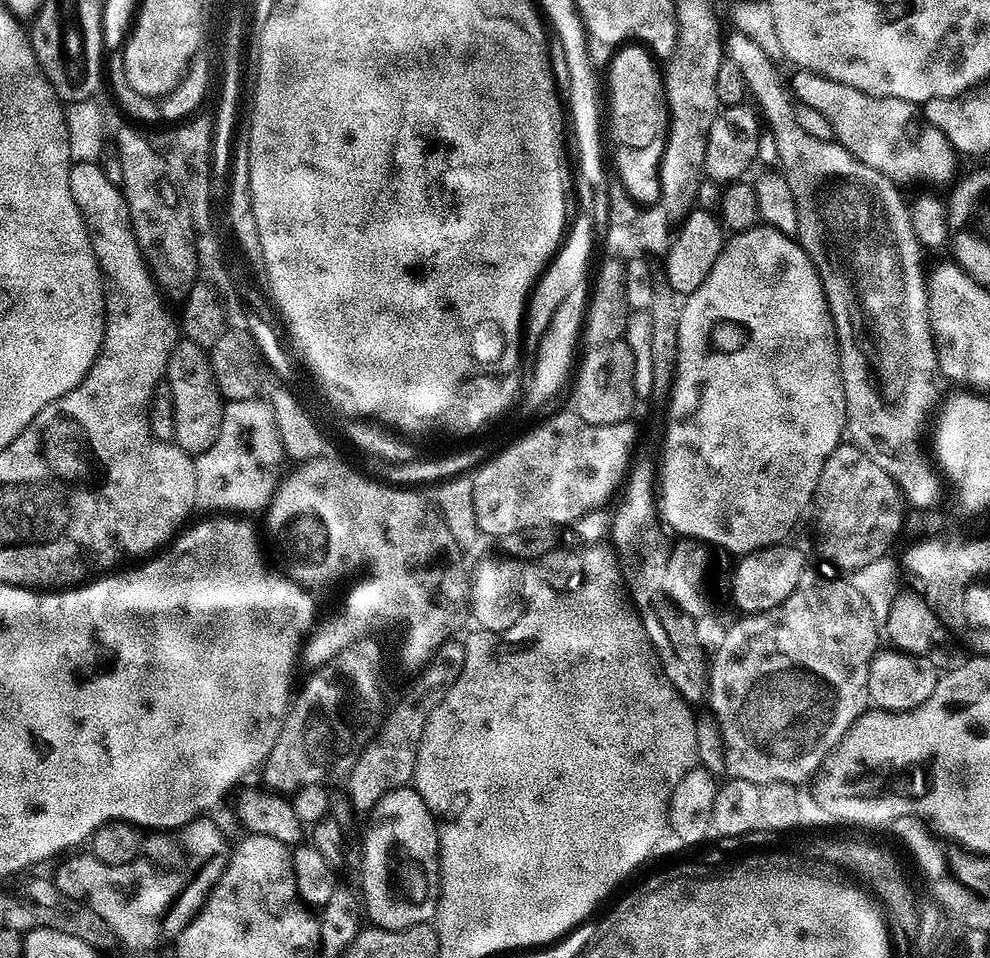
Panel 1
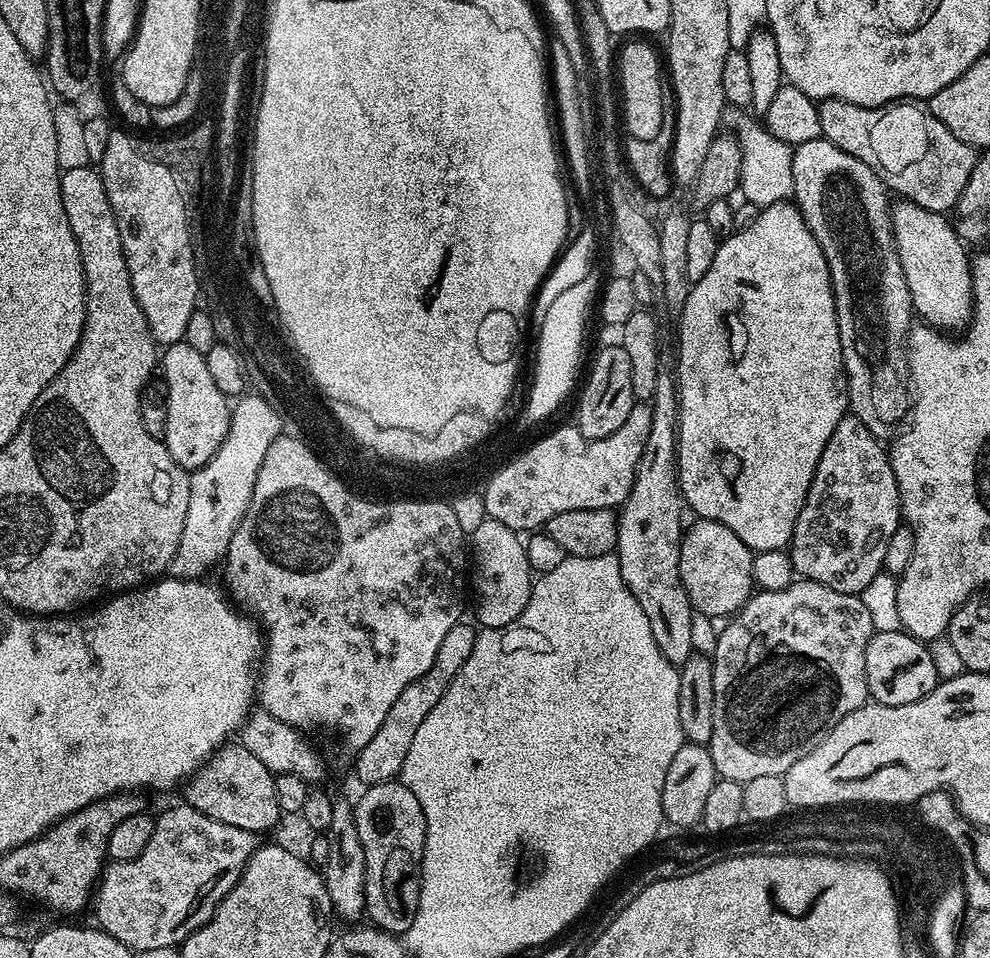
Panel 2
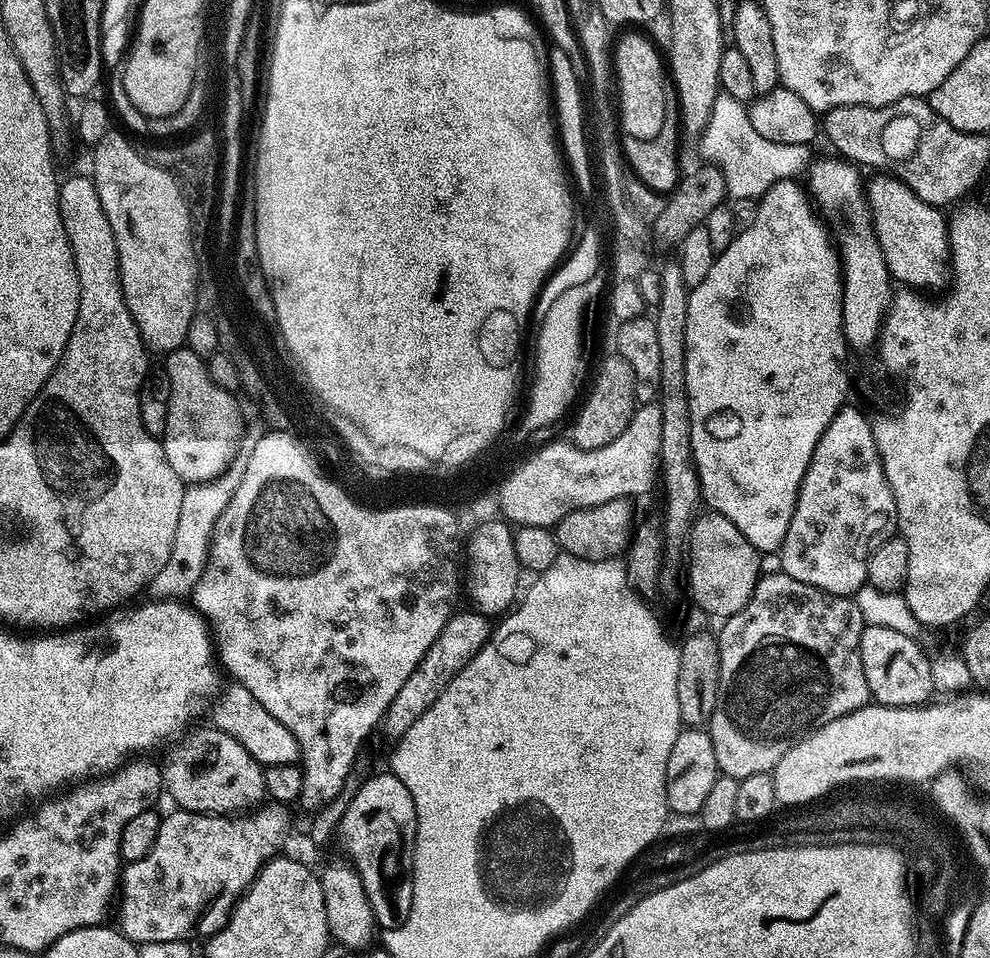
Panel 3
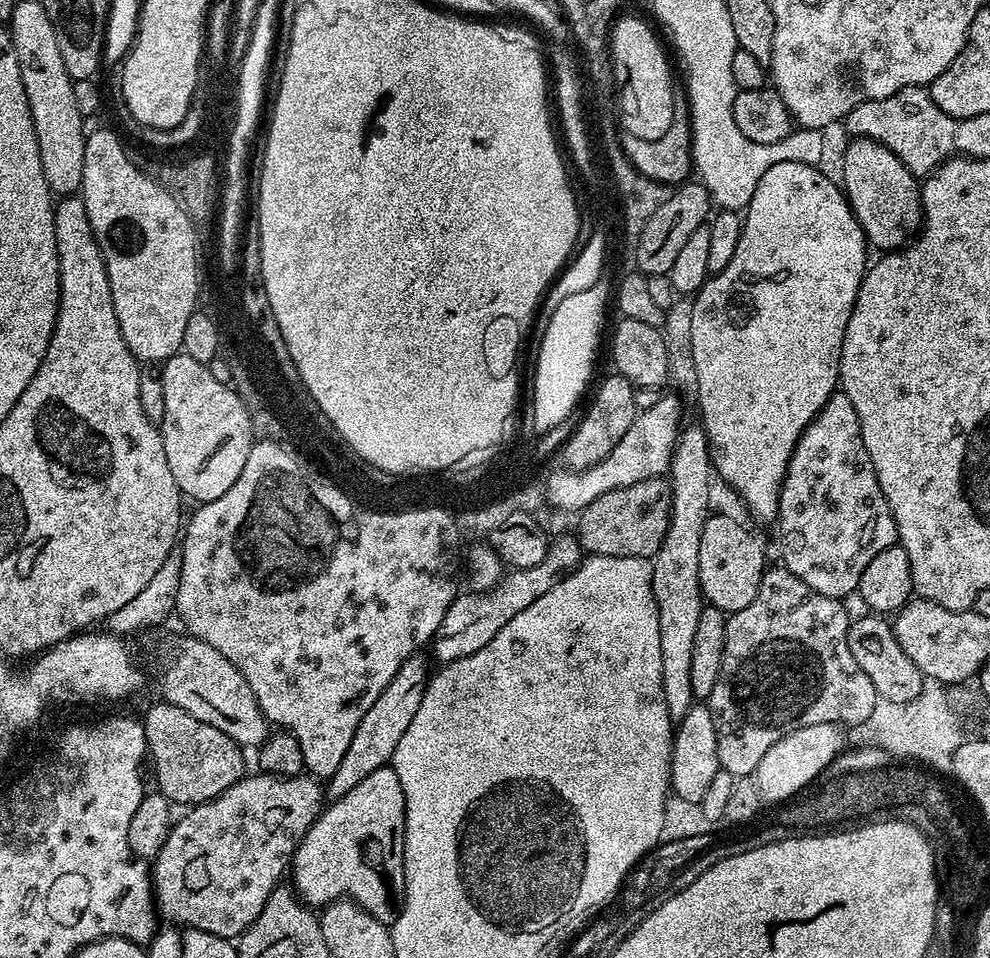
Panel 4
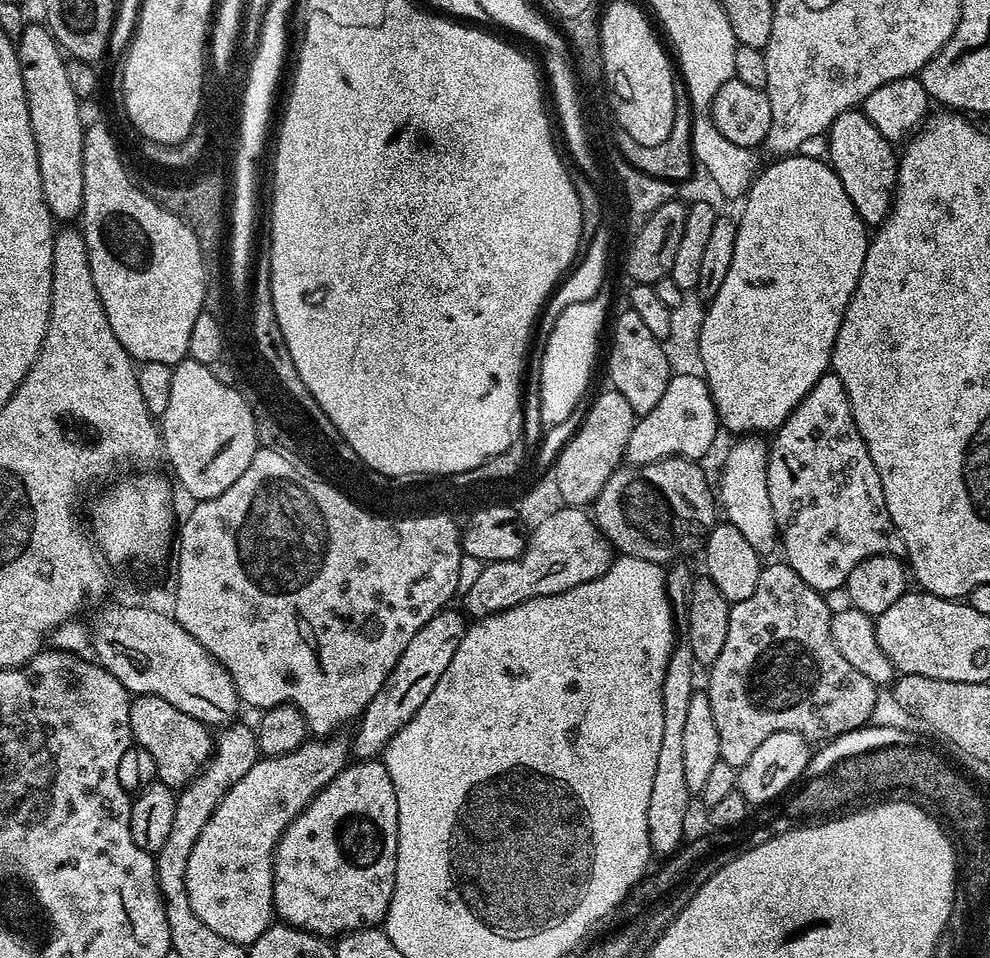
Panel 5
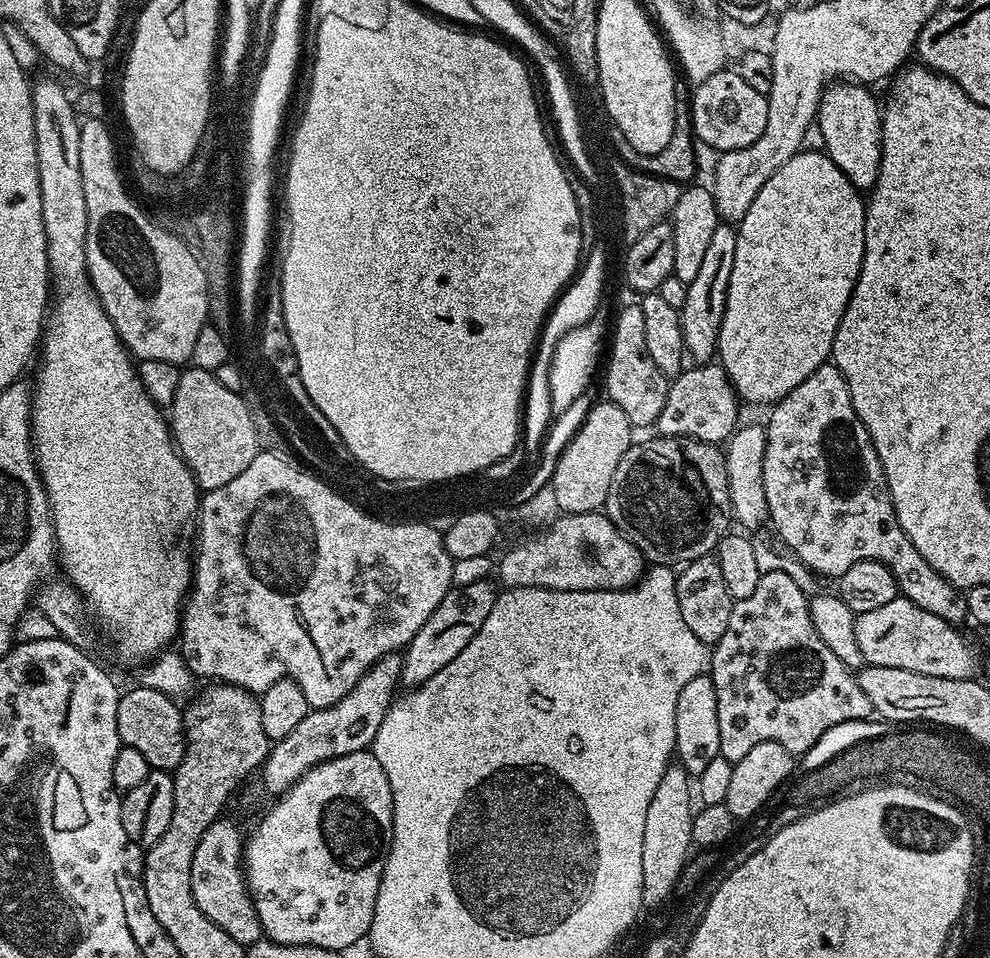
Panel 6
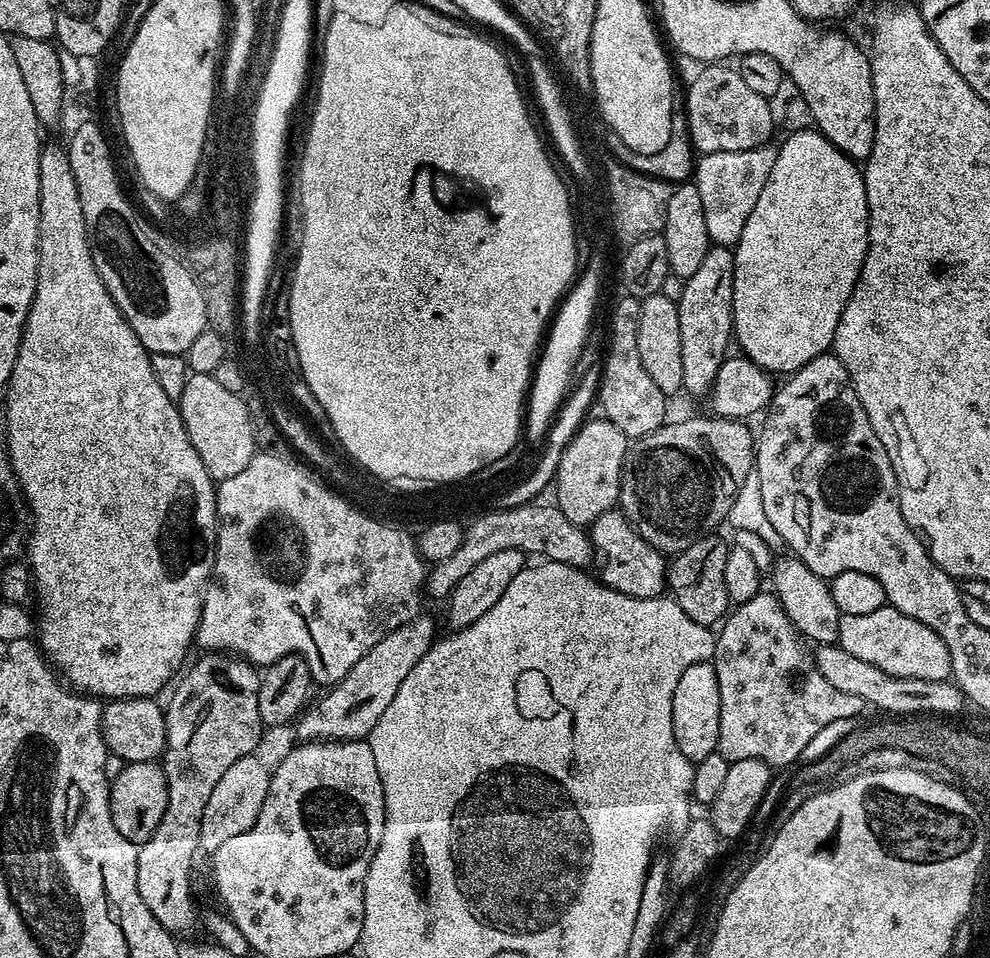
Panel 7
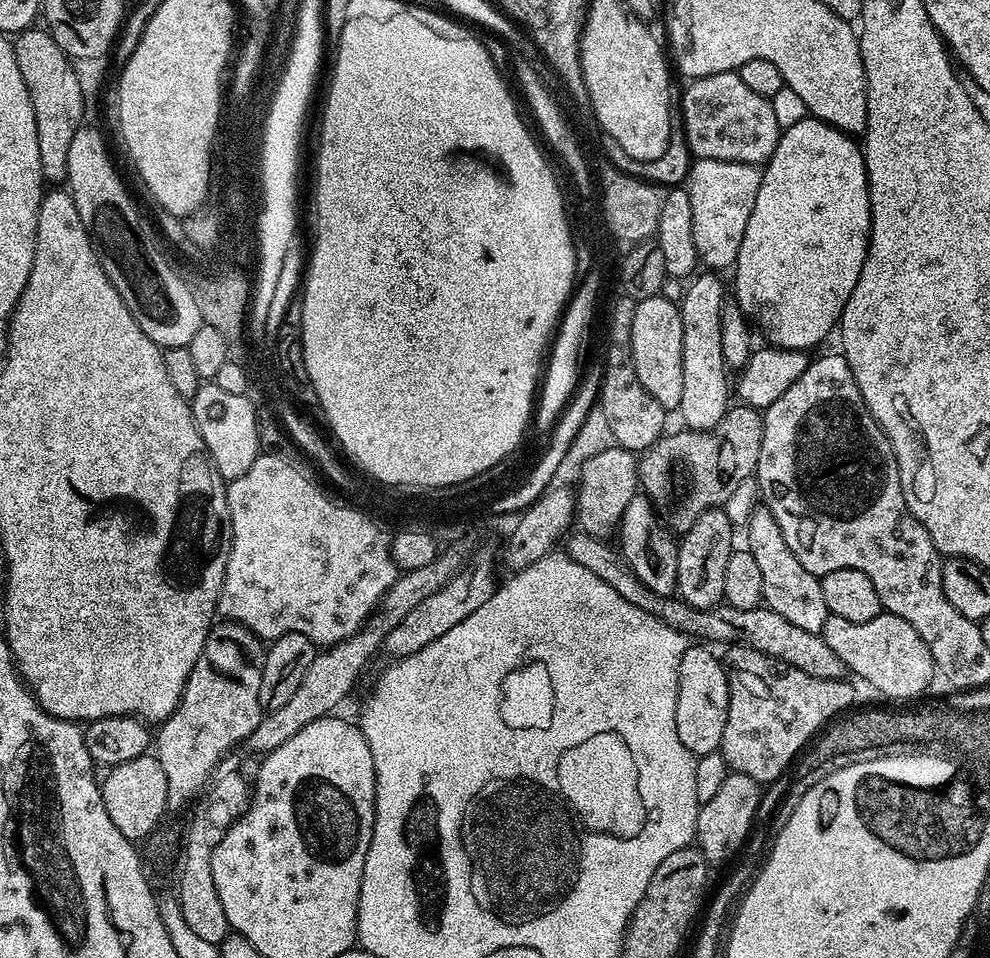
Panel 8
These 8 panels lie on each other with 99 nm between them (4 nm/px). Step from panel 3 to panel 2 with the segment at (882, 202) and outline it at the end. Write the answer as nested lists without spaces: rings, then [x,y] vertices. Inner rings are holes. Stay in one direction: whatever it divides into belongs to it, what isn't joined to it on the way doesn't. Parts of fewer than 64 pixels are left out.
[[[903,198],[897,199],[891,209],[893,240],[902,262],[902,272],[906,274],[915,315],[929,327],[939,328],[946,334],[965,327],[971,319],[972,267],[969,253],[964,253],[966,245],[957,234],[953,221],[943,212],[920,208],[913,200]]]

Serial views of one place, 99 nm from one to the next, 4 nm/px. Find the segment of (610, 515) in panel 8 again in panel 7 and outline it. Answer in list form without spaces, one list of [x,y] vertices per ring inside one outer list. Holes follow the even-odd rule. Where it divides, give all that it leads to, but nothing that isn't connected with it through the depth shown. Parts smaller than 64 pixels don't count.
[[[589,419],[581,424],[576,435],[566,445],[558,462],[554,479],[556,507],[570,518],[570,522],[591,526],[602,514],[613,511],[620,498],[620,476],[624,472],[624,458],[628,454],[630,441],[609,420]]]

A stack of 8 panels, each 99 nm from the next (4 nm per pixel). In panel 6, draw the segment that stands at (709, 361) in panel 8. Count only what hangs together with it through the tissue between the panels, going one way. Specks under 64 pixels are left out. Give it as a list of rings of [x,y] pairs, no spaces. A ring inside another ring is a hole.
[[[722,222],[714,230],[714,238],[706,249],[706,259],[698,269],[694,282],[687,284],[686,306],[680,309],[680,325],[684,335],[684,350],[693,361],[708,362],[717,355],[718,334],[722,326],[722,314],[726,310],[726,290],[730,286],[730,270],[734,270],[734,246],[736,228]]]

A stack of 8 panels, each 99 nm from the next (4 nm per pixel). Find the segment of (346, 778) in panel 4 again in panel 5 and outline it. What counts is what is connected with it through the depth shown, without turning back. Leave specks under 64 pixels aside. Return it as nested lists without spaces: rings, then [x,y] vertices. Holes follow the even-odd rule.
[[[449,606],[443,612],[434,614],[434,618],[430,618],[430,622],[426,622],[414,638],[410,638],[406,650],[402,650],[402,658],[398,658],[398,666],[390,670],[386,682],[382,682],[382,690],[374,694],[364,713],[359,716],[355,725],[356,737],[350,740],[350,752],[357,761],[379,757],[394,734],[398,734],[398,730],[402,730],[414,714],[418,714],[422,702],[430,698],[430,690],[438,686],[438,678],[442,678],[446,666],[450,666],[450,658],[454,658],[466,631],[465,613],[455,612],[454,608]]]

